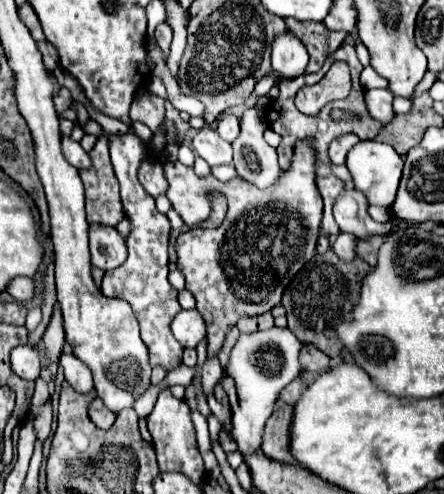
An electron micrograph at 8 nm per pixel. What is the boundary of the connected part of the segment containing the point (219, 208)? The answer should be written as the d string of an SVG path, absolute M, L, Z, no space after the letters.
M211 193L209 200L212 205L211 213L206 221L199 224L199 227L213 229L219 227L224 220L224 215L226 215L226 199L222 197L221 193Z

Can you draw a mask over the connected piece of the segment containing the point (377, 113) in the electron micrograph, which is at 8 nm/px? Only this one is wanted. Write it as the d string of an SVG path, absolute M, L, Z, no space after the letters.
M368 89L366 91L366 103L368 111L374 119L382 121L384 125L392 121L394 109L392 109L392 93L388 89Z

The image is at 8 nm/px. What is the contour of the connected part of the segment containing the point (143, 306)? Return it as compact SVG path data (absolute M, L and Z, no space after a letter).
M134 133L110 137L110 157L116 177L120 181L120 195L126 217L132 223L132 233L126 237L128 259L118 269L104 273L100 291L106 297L124 299L130 303L140 325L140 337L150 353L150 365L162 367L166 373L170 373L172 369L178 369L182 365L182 345L174 339L170 331L170 323L176 313L182 311L182 307L178 303L178 291L168 283L168 217L156 209L154 197L144 191L136 177L144 155L146 147Z

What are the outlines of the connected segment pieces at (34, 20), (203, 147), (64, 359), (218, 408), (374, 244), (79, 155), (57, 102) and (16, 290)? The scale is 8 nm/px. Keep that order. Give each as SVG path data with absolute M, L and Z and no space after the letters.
M26 1L20 9L18 9L18 13L20 13L20 19L22 19L22 23L28 27L28 31L32 33L32 37L36 39L36 41L44 41L44 33L42 33L42 27L40 27L40 21L38 21L38 15L36 15L36 11L32 9L32 5Z
M200 129L194 137L194 149L210 167L232 163L232 145L224 141L216 129Z
M62 355L60 365L64 367L66 381L78 391L78 393L88 393L92 389L92 373L90 369L74 355Z
M213 394L208 395L207 402L212 413L219 419L219 421L223 425L231 416L230 407L225 407L224 405L219 403Z
M370 237L366 241L358 241L358 247L356 247L358 257L364 259L366 263L374 265L376 263L376 257L378 257L378 249L380 249L382 243L384 243L382 237Z
M62 137L62 155L64 155L66 161L68 161L70 165L74 165L76 169L90 167L90 157L88 157L88 153L80 147L80 143L72 141L70 137Z
M62 87L62 89L58 91L58 95L54 95L54 107L56 107L56 111L58 111L58 113L62 113L62 111L66 111L70 105L72 105L70 91Z
M16 277L12 279L12 283L8 285L8 293L20 301L20 303L26 303L26 301L32 301L36 297L36 285L32 279L28 277Z

